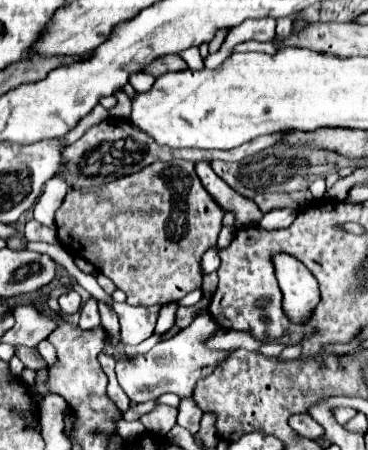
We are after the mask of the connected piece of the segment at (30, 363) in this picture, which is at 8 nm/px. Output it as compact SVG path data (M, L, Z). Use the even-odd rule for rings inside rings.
M16 347L16 355L20 357L20 361L28 367L28 369L42 369L46 367L46 361L42 359L42 355L36 349L24 349L24 347Z

